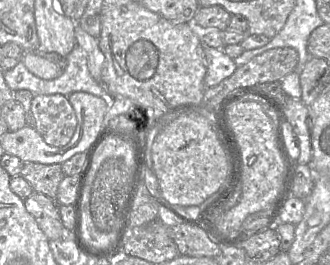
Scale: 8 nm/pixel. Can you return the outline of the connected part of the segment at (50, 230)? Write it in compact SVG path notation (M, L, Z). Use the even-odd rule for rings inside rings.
M33 192L24 200L24 205L49 240L69 237L69 234L72 234L71 229L67 231L62 224L59 206L55 199Z

